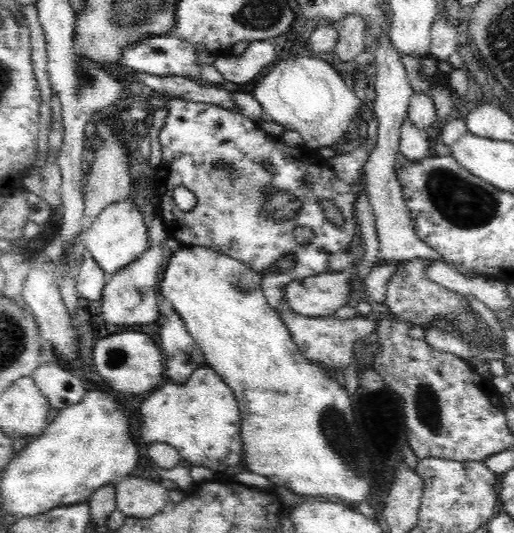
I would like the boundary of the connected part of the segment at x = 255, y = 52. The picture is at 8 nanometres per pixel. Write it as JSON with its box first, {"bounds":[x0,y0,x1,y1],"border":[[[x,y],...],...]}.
{"bounds":[213,40,274,84],"border":[[[254,40],[240,56],[218,56],[213,65],[225,82],[250,84],[274,60],[274,45],[268,40]]]}

